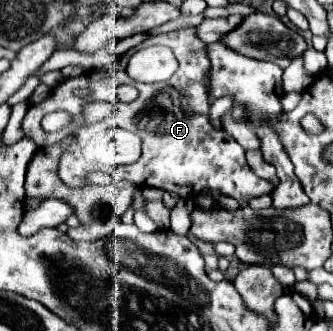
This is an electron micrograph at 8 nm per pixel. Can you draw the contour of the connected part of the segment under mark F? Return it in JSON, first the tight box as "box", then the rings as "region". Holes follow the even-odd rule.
{"box":[21,26,273,204],"region":[[[195,26],[151,36],[143,44],[139,44],[139,48],[125,52],[119,60],[105,66],[101,72],[94,71],[88,76],[81,76],[85,72],[85,68],[79,68],[79,66],[67,66],[61,70],[63,74],[59,70],[41,74],[41,82],[49,84],[51,88],[57,86],[57,82],[61,82],[63,76],[69,80],[59,84],[45,102],[41,102],[37,106],[29,106],[21,128],[23,128],[25,136],[29,136],[40,148],[61,142],[73,130],[73,136],[77,140],[65,150],[61,157],[58,167],[58,175],[61,180],[69,187],[82,187],[89,185],[89,180],[87,180],[89,174],[100,173],[109,174],[113,178],[113,182],[118,182],[127,180],[126,169],[129,169],[129,180],[135,182],[137,186],[153,186],[153,188],[167,190],[173,194],[181,194],[183,188],[189,188],[189,198],[197,198],[199,194],[209,192],[209,190],[219,190],[223,196],[231,196],[231,198],[239,200],[241,204],[245,204],[247,200],[251,200],[255,196],[271,194],[273,186],[253,174],[253,170],[249,168],[249,164],[245,160],[245,150],[237,144],[237,140],[231,138],[231,134],[225,134],[223,128],[215,128],[209,120],[209,106],[211,106],[211,102],[209,102],[209,66],[211,66],[211,62],[207,56],[207,44],[201,42],[201,38],[197,38]],[[151,44],[169,46],[173,50],[175,58],[179,60],[179,70],[167,82],[157,82],[157,84],[133,82],[125,72],[127,60],[131,58],[131,54],[135,50],[151,46]],[[122,82],[123,84],[133,84],[139,90],[137,100],[125,103],[118,99],[117,89]],[[79,86],[88,88],[90,93],[95,94],[92,98],[86,98],[86,100],[90,100],[86,104],[79,102],[79,98],[73,94],[73,90]],[[55,110],[71,112],[73,124],[59,132],[47,134],[41,128],[41,118],[47,112],[55,112]],[[111,128],[125,128],[129,132],[135,132],[141,138],[143,152],[137,162],[115,166],[115,168],[103,166],[101,162],[93,162],[91,152],[99,140],[99,136],[95,136],[95,134],[103,134]]]}

